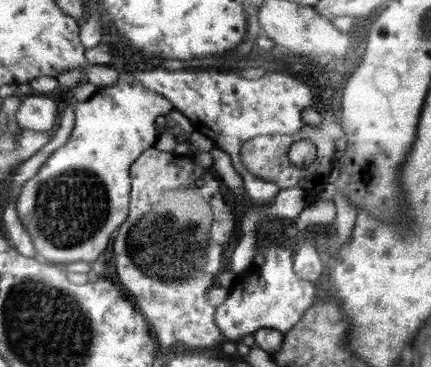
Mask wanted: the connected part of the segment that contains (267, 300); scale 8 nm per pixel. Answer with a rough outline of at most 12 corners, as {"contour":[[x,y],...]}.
{"contour":[[270,246],[216,307],[226,341],[285,335],[315,302],[294,252]]}

